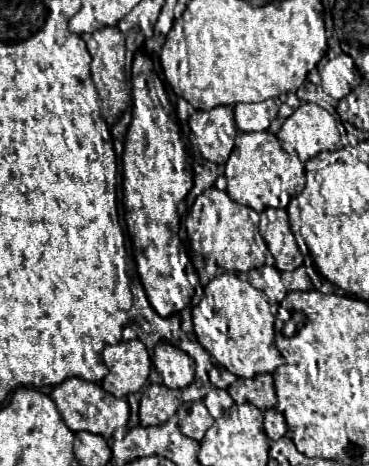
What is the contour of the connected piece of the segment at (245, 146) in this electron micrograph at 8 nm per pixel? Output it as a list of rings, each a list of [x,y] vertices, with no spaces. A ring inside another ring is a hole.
[[[253,131],[239,133],[231,157],[224,168],[227,181],[227,195],[247,207],[253,207],[257,213],[273,208],[287,207],[291,197],[301,193],[305,185],[305,167],[297,155],[289,155],[281,149],[279,139],[271,131]]]

